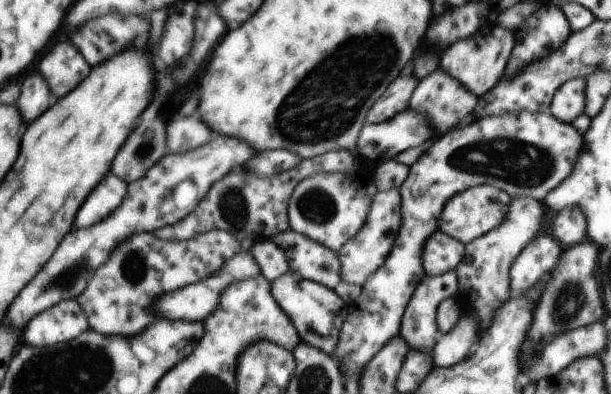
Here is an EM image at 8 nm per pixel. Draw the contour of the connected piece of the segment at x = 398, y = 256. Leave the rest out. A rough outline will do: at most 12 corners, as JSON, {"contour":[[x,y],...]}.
{"contour":[[549,112],[436,136],[399,187],[386,261],[341,325],[343,377],[398,335],[450,198],[542,202],[583,133]]}

